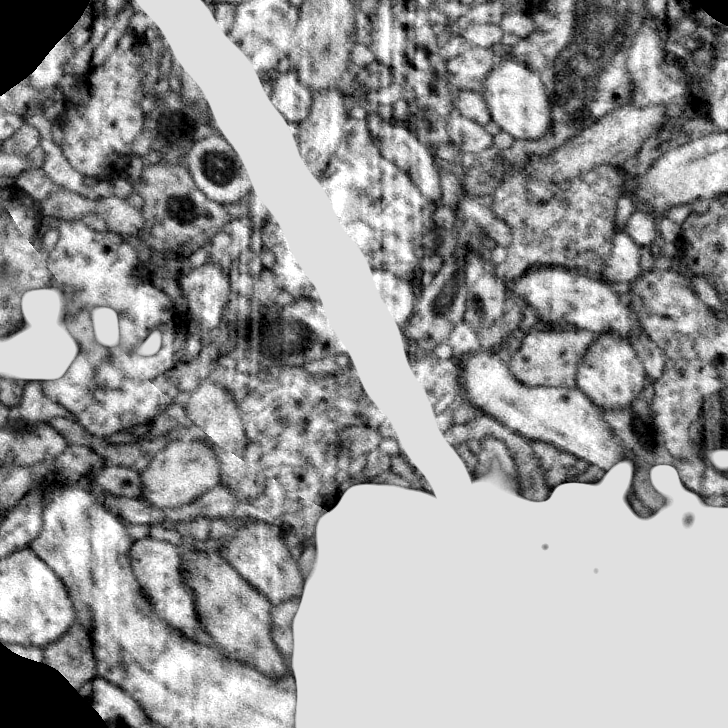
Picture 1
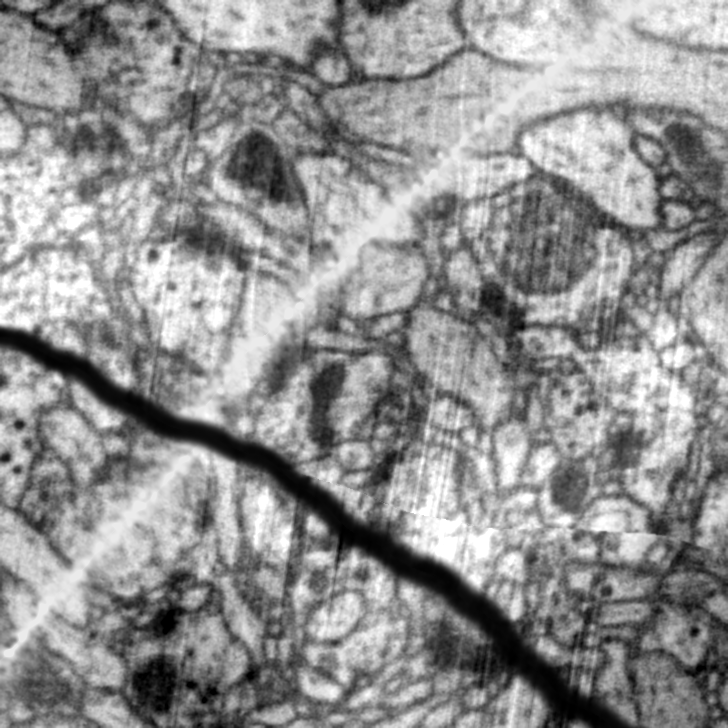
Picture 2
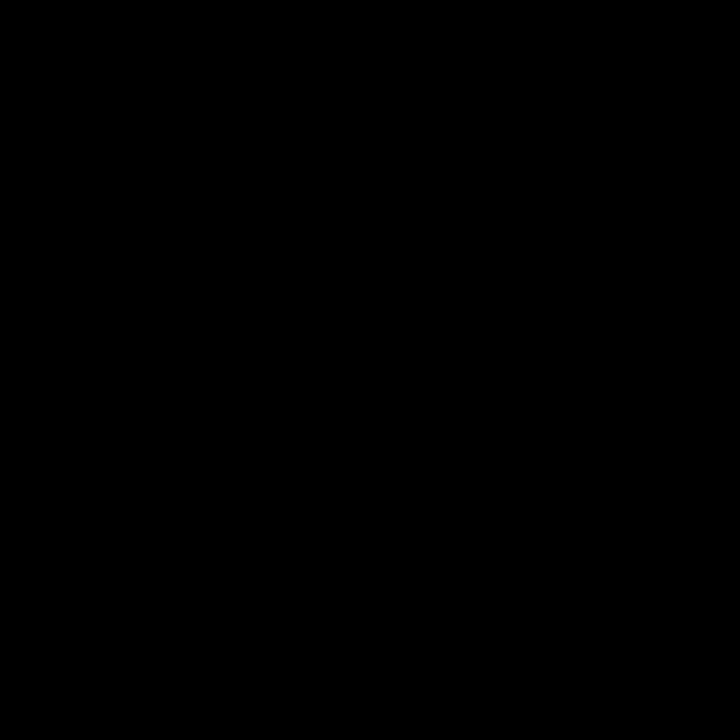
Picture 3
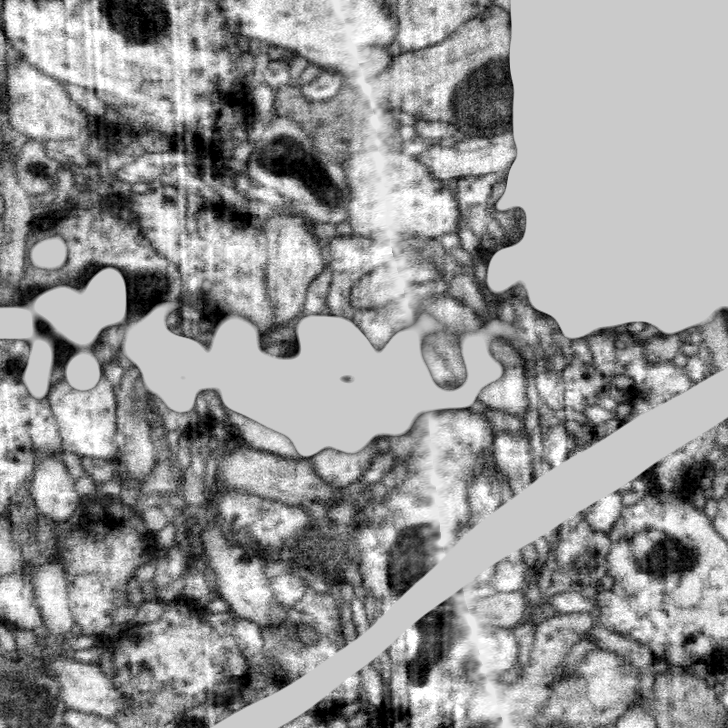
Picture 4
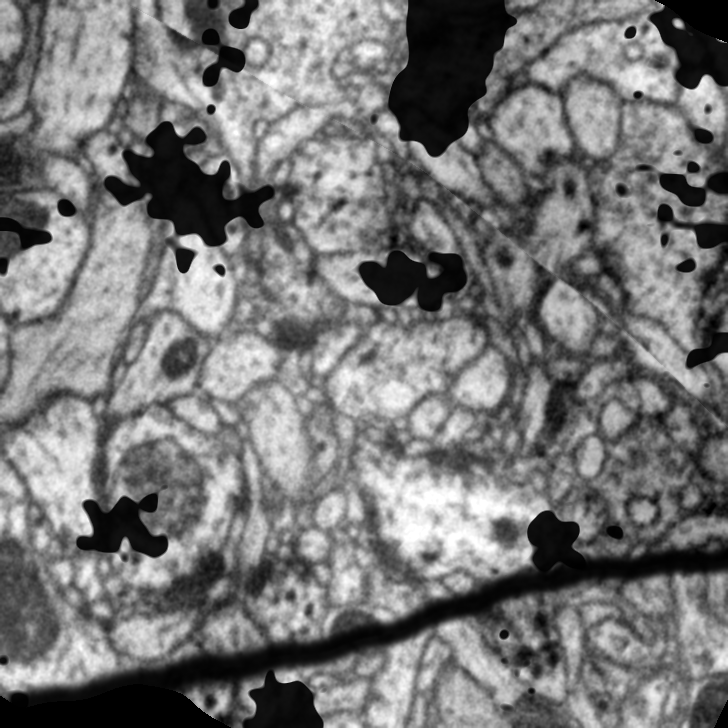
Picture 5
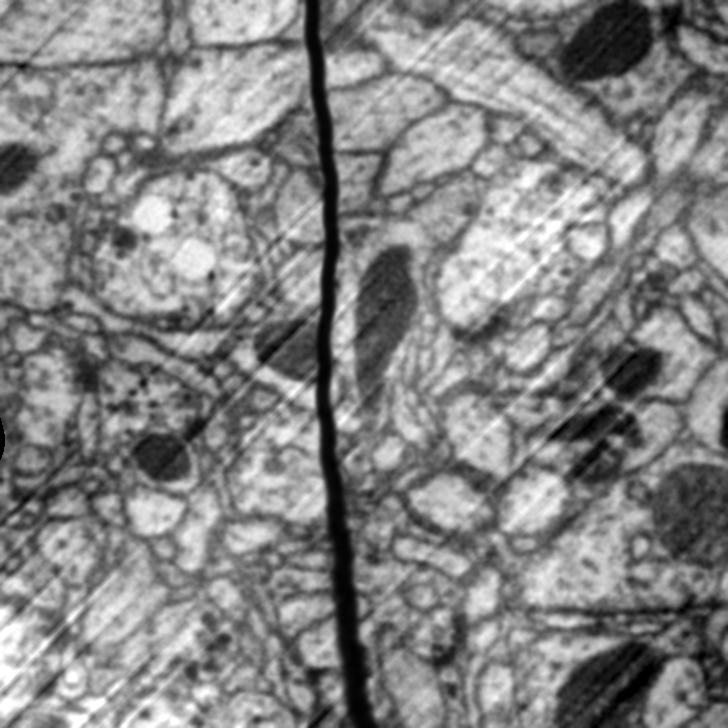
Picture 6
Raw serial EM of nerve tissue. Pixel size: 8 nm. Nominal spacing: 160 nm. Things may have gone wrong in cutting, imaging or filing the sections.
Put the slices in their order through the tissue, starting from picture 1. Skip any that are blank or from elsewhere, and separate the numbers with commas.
1, 6, 5, 2, 4

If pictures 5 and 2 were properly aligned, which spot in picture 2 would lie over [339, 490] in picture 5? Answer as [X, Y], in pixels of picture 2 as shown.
[452, 409]

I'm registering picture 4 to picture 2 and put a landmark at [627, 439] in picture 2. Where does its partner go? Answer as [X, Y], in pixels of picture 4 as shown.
[627, 412]

